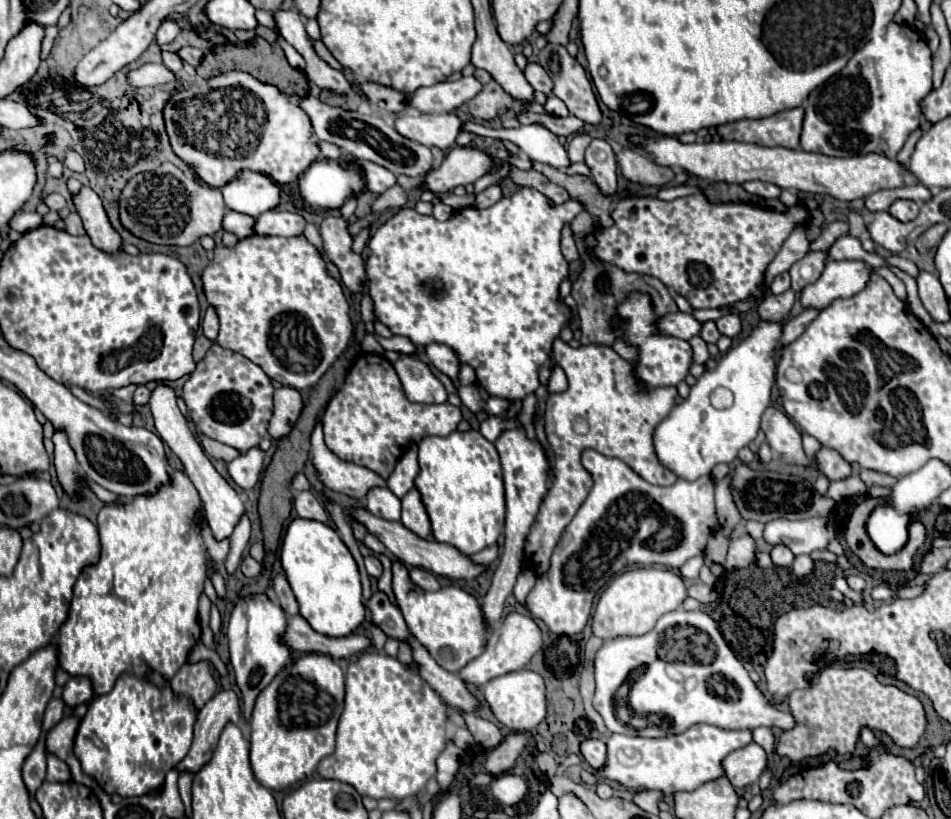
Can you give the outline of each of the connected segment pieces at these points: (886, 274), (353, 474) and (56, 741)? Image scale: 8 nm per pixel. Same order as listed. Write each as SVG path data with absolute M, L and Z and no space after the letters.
M881 266L881 268L875 268L875 272L879 274L879 276L883 276L887 282L891 285L893 288L893 291L895 292L895 295L898 298L901 298L901 300L906 301L907 292L905 284L903 283L903 280L899 280L887 266Z
M321 422L315 426L311 436L311 456L321 482L333 492L341 492L351 498L363 500L367 496L367 490L375 486L387 486L387 480L381 478L377 472L337 458L323 442Z
M67 716L59 722L59 726L53 726L49 732L47 732L47 738L45 738L45 750L53 756L57 756L59 760L67 762L67 766L71 768L73 772L73 780L79 782L79 784L85 784L89 786L91 790L99 790L97 782L83 774L81 766L79 766L79 760L75 758L73 754L73 738L75 738L75 732L77 732L77 726L79 726L79 718L73 718L73 716Z

